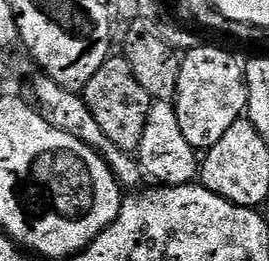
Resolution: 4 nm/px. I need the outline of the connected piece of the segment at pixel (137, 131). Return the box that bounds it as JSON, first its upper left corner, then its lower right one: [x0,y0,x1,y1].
[80,55,152,154]

